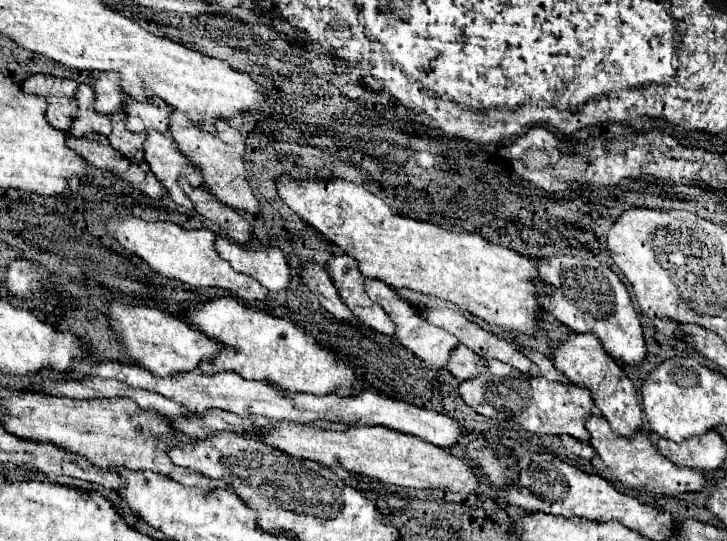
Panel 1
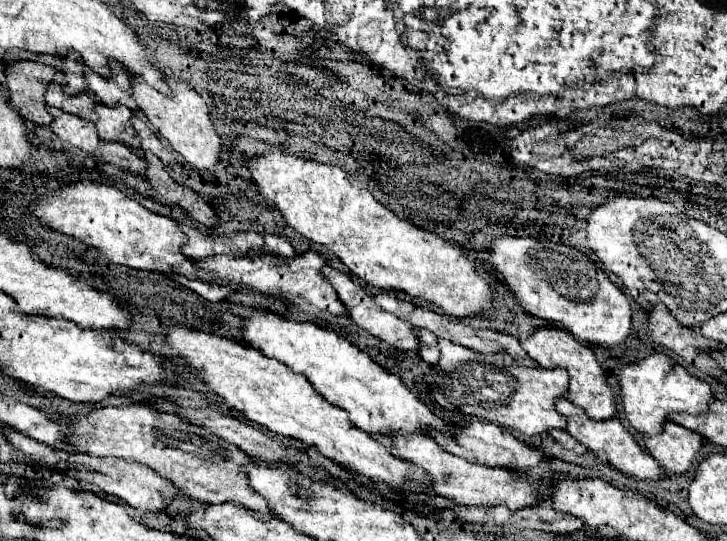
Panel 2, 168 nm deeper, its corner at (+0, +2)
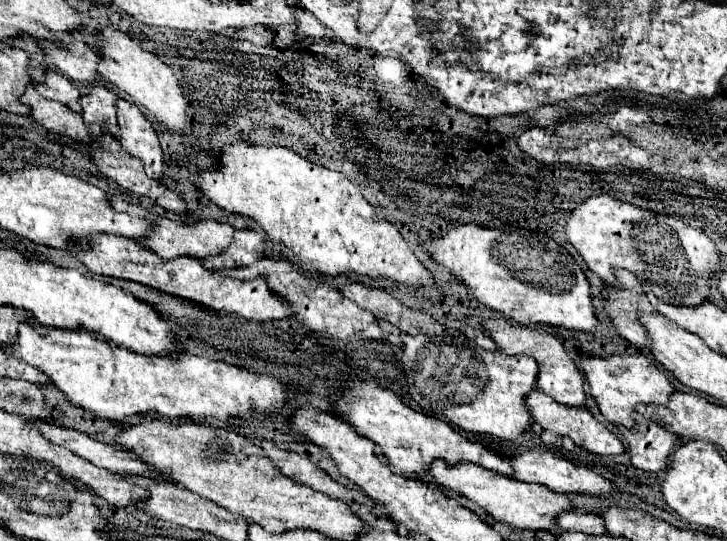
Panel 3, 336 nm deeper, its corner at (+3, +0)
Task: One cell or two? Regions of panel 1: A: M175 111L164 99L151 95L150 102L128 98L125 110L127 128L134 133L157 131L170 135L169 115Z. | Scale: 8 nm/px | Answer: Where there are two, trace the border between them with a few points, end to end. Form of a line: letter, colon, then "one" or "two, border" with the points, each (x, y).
A: one

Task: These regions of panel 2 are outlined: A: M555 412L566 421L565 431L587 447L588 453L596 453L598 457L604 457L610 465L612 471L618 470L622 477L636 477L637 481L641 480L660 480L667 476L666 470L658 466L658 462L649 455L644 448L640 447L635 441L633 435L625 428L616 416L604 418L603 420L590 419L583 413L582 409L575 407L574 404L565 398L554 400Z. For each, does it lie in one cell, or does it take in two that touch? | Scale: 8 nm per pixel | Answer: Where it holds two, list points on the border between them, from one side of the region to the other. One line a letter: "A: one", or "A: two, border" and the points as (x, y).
A: one

